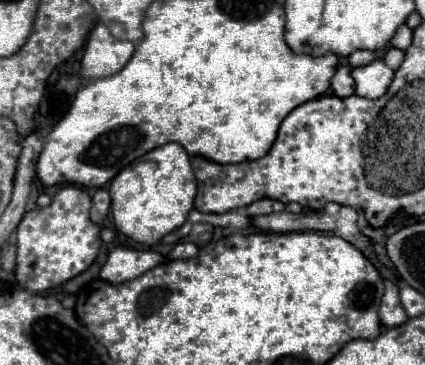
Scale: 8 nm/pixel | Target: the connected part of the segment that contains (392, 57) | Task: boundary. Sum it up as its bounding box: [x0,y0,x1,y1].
[382,47,404,69]

